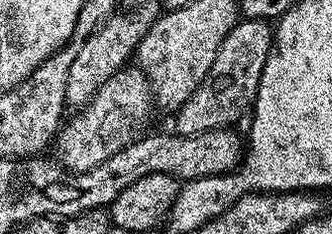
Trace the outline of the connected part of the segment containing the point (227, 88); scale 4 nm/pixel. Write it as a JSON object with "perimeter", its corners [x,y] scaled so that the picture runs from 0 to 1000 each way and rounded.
{"perimeter":[[[732,77],[720,90],[690,154],[678,154],[654,222],[654,256],[642,256],[642,291],[630,291],[617,342],[524,491],[524,568],[602,573],[705,543],[705,521],[759,466],[819,175],[822,111],[813,90],[786,77]]]}

